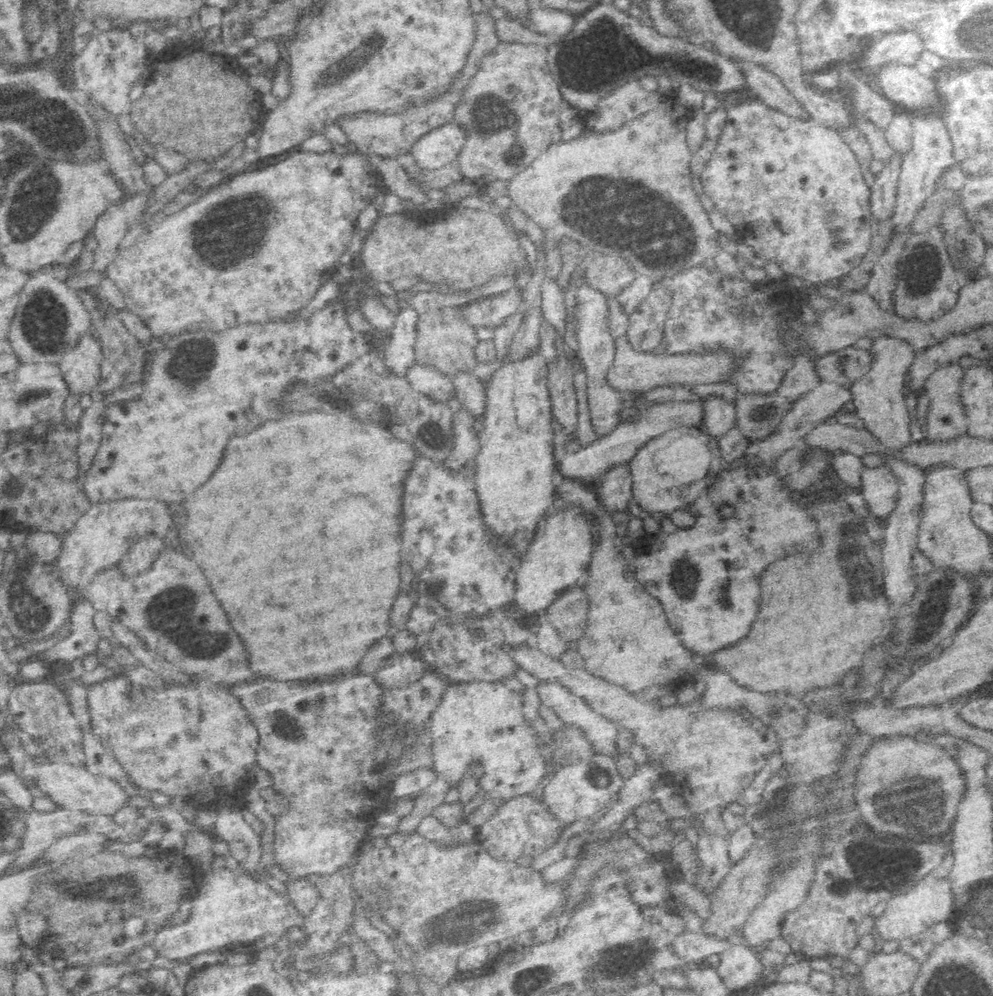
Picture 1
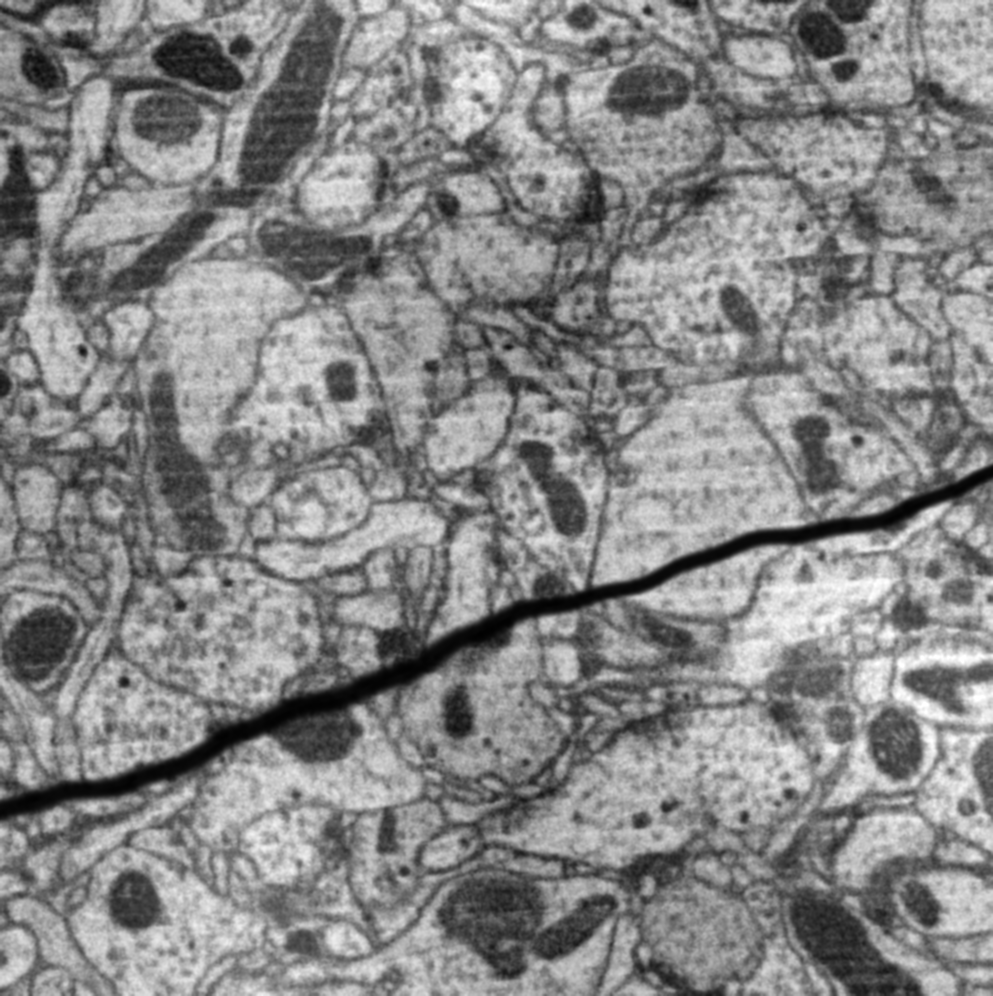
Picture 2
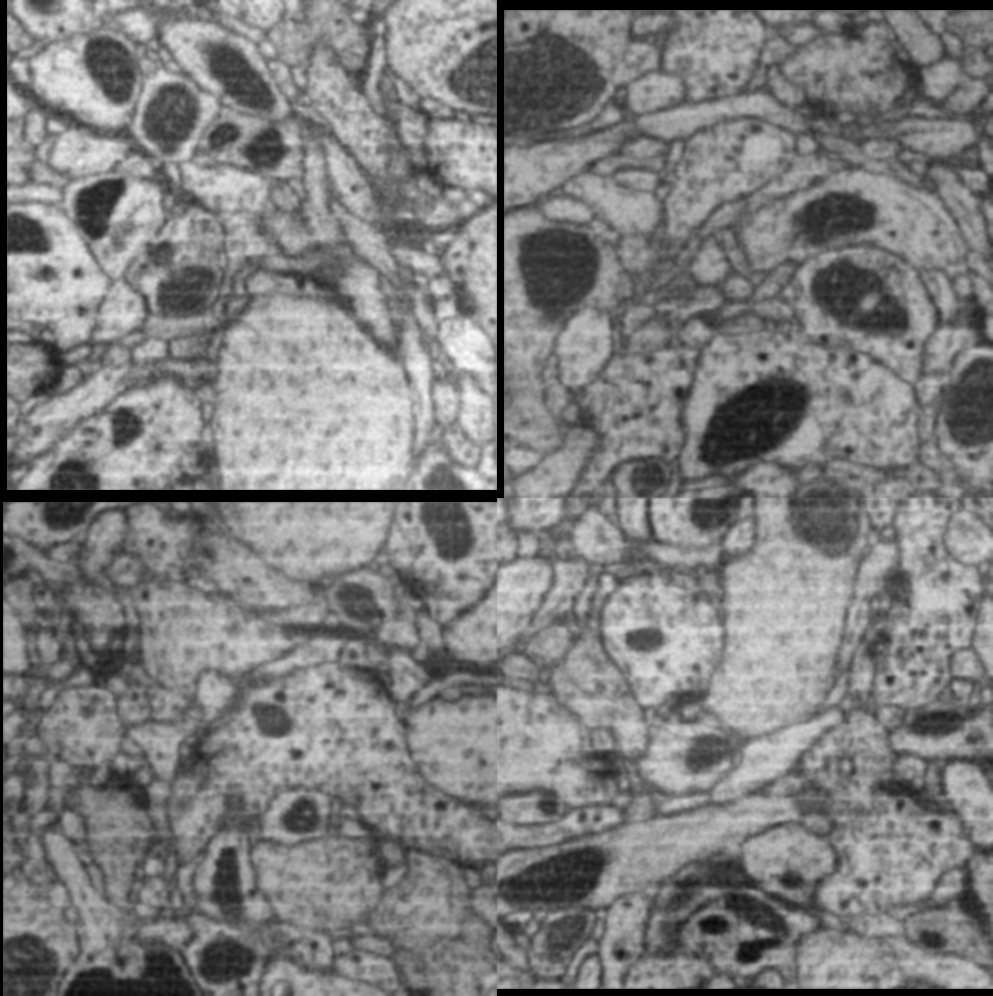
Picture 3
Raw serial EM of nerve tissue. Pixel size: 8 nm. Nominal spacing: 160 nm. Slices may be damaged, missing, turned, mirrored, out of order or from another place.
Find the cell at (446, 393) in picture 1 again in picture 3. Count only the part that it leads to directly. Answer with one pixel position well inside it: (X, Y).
(475, 418)

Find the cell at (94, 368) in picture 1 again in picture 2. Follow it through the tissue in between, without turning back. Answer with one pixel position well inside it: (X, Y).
(873, 678)

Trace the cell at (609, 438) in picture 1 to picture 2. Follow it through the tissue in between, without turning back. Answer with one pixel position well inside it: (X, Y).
(409, 522)

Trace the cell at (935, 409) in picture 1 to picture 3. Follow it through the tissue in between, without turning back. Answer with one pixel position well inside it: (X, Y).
(969, 538)

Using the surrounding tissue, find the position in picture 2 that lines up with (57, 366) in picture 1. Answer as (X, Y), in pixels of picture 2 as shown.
(892, 710)

